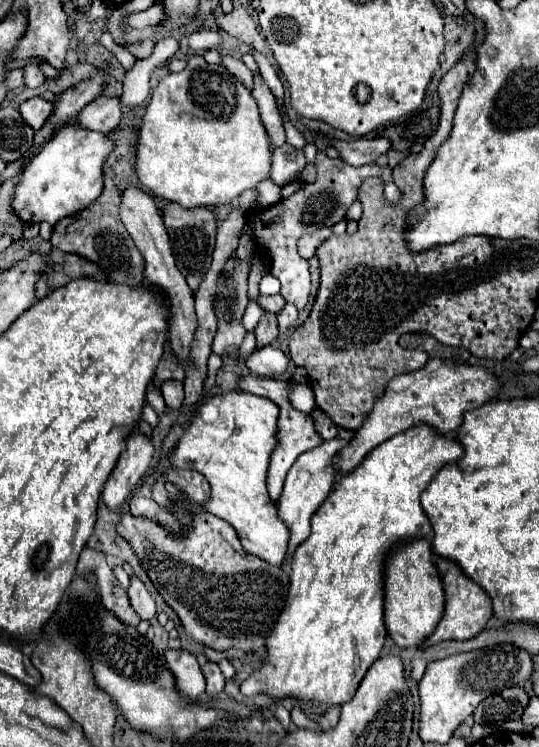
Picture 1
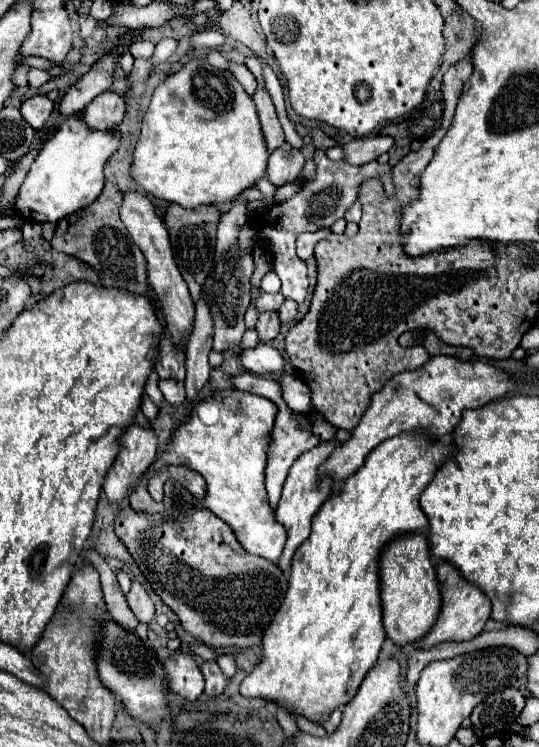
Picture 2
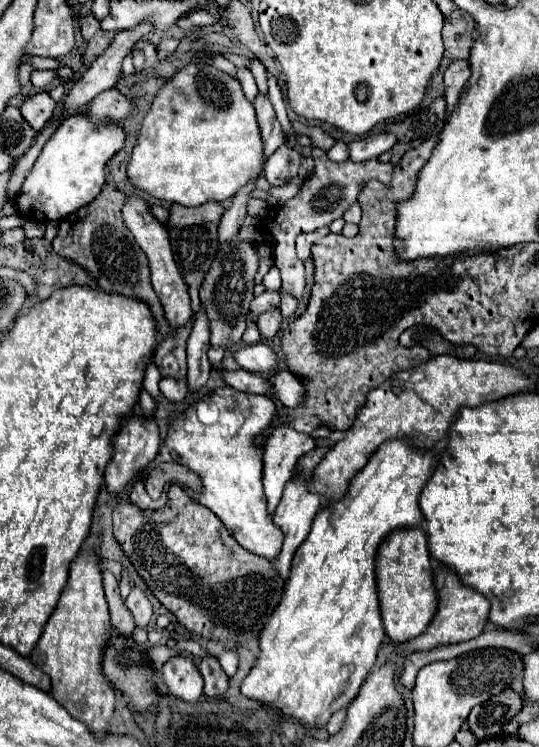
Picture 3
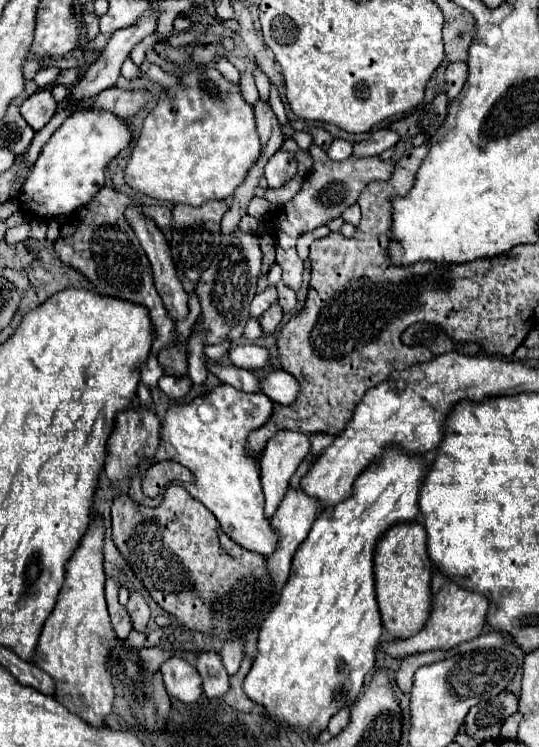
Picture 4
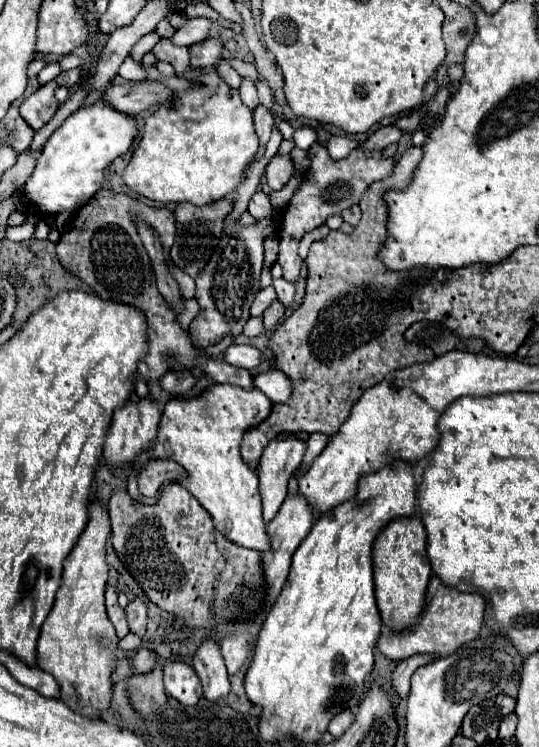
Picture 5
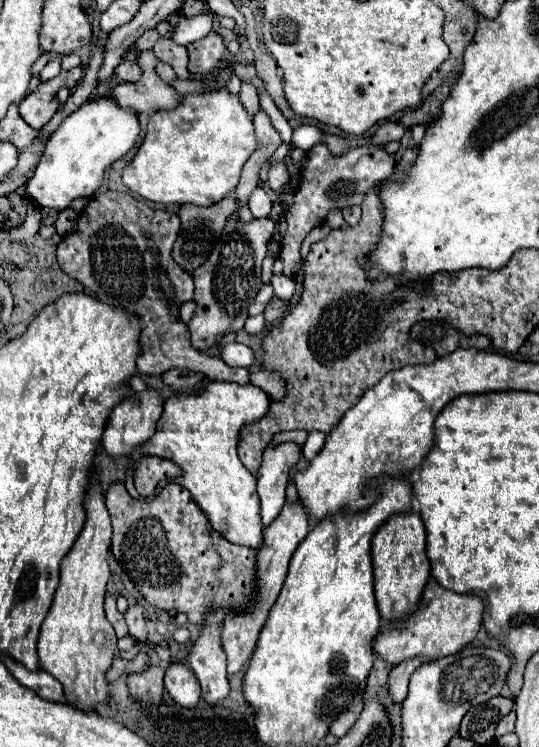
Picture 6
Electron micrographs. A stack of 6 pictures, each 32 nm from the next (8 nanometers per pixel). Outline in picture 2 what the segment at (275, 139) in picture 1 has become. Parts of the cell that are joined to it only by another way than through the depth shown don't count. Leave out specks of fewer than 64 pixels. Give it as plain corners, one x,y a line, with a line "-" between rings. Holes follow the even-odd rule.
258,86
256,88
254,102
256,102
256,108
258,108
258,116
260,116
260,124
262,124
264,136
266,136
268,150
272,152
280,144
284,144
284,130
280,126
280,120
278,120
278,114
276,114
276,108
274,108
274,102
272,102
272,96
268,94
266,86

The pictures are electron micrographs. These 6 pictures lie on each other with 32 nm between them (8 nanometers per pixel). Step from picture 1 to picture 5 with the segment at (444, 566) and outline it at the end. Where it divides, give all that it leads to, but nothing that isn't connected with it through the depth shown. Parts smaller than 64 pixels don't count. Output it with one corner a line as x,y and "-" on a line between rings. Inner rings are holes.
436,574
430,578
428,586
428,606
424,610
424,616
420,624
408,632
408,634
392,634
392,636
380,636
376,648
388,656
390,660
404,660
414,654
440,654
448,656
456,652
462,644
468,644
478,638
478,632
484,624
484,610
486,600
480,594
460,592
452,586
446,586

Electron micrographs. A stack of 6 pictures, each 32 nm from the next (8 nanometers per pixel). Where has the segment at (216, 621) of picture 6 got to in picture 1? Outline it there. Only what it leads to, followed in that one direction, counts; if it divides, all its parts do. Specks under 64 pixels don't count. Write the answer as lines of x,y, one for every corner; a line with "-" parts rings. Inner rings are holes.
208,662
208,664
202,666
202,672
206,676
206,694
210,694
210,696
220,694
222,688
224,688
224,676
222,676
218,664

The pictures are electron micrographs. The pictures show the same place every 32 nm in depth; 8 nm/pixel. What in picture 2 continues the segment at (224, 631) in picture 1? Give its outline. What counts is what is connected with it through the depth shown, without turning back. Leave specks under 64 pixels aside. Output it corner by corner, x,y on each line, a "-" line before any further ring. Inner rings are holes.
202,506
190,510
194,512
184,522
172,524
158,514
134,514
130,508
126,508
116,516
116,536
128,546
130,554
134,556
136,564
140,566
156,594
164,600
166,606
176,612
184,630
192,634
198,642
214,648
260,648
264,630
274,620
274,614
278,612
288,590
286,574
272,562
244,552
242,544
236,540
232,528
224,520
220,520

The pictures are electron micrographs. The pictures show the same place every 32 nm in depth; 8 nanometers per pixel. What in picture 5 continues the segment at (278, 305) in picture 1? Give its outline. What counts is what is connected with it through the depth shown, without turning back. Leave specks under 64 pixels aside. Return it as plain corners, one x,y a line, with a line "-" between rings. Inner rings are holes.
268,286
268,288
262,288
258,294
256,294
256,298
254,298
254,302
252,302
252,308
250,308
250,316
260,316
272,302
276,300
276,290
274,290
274,286

